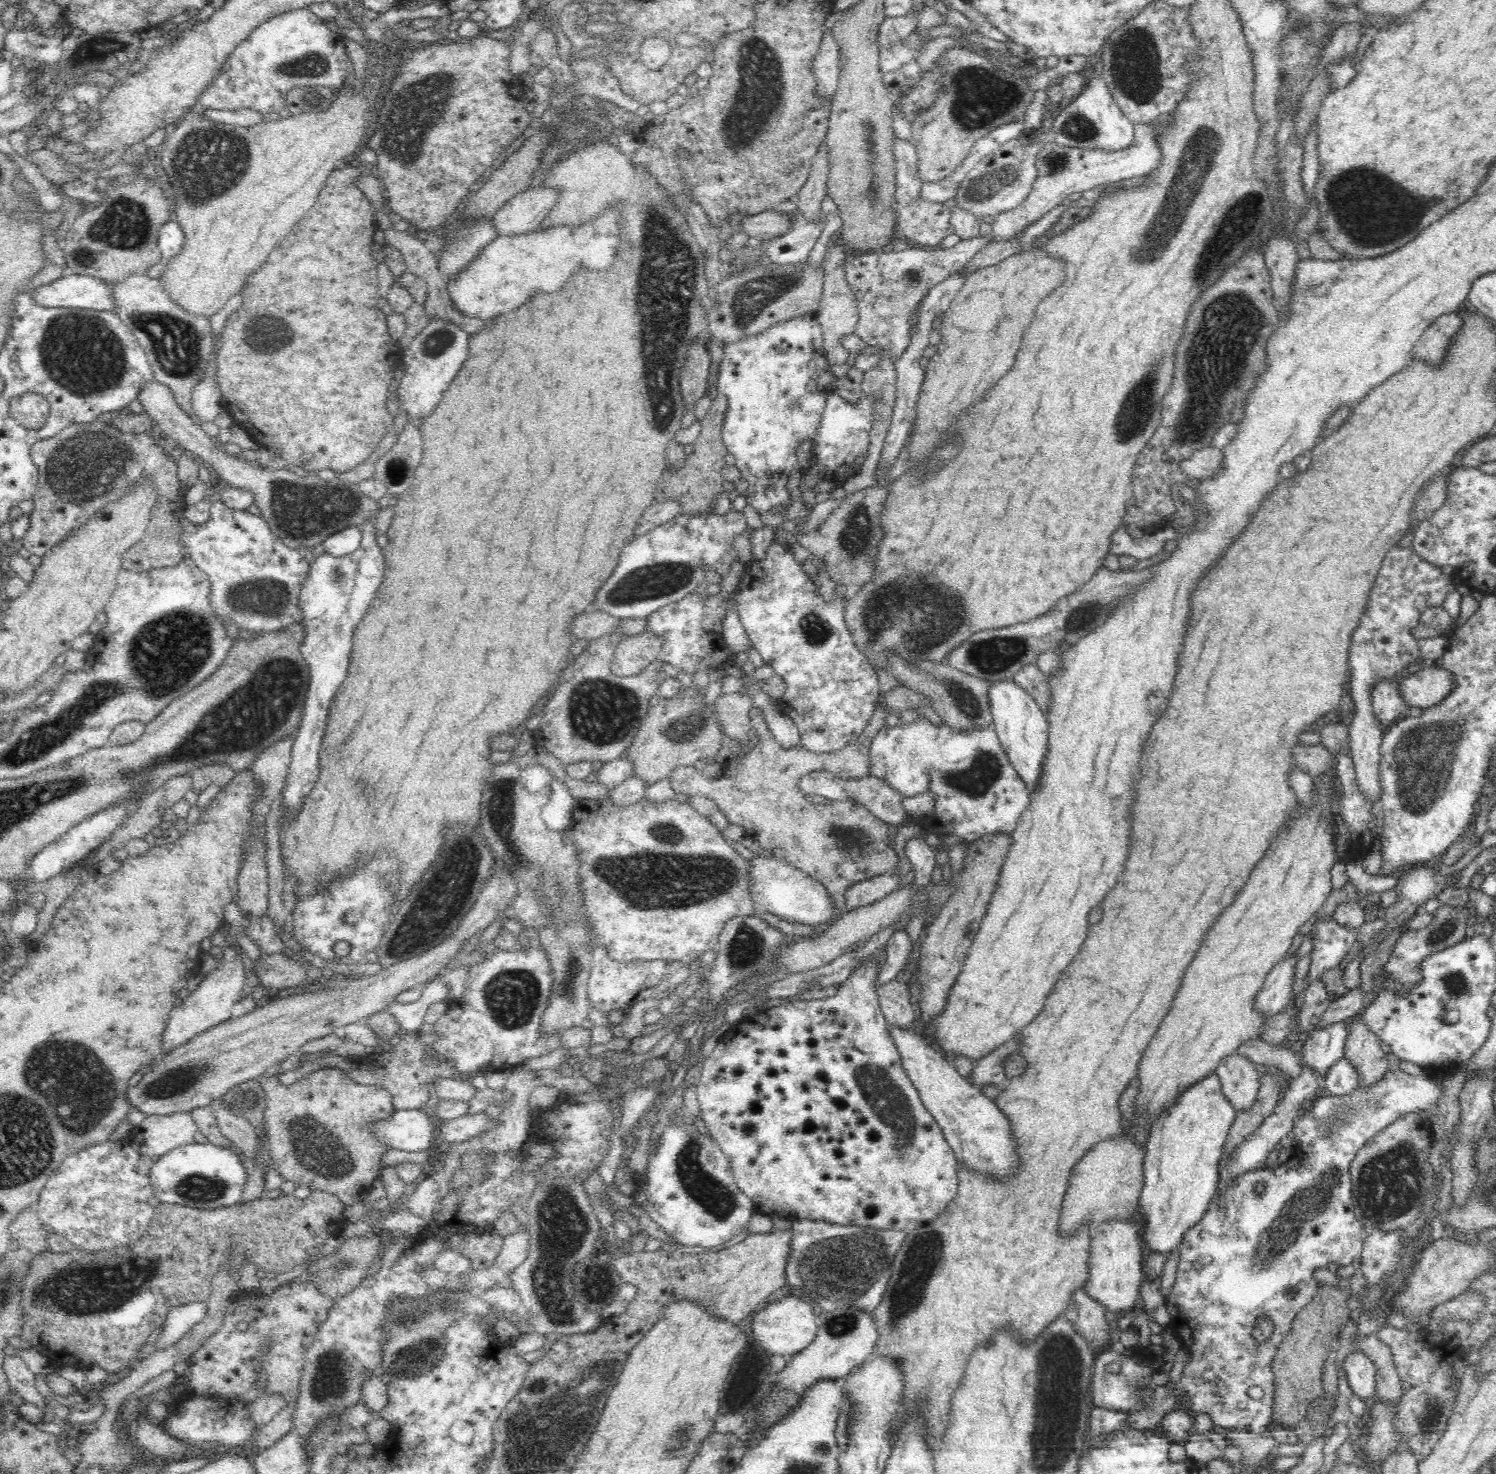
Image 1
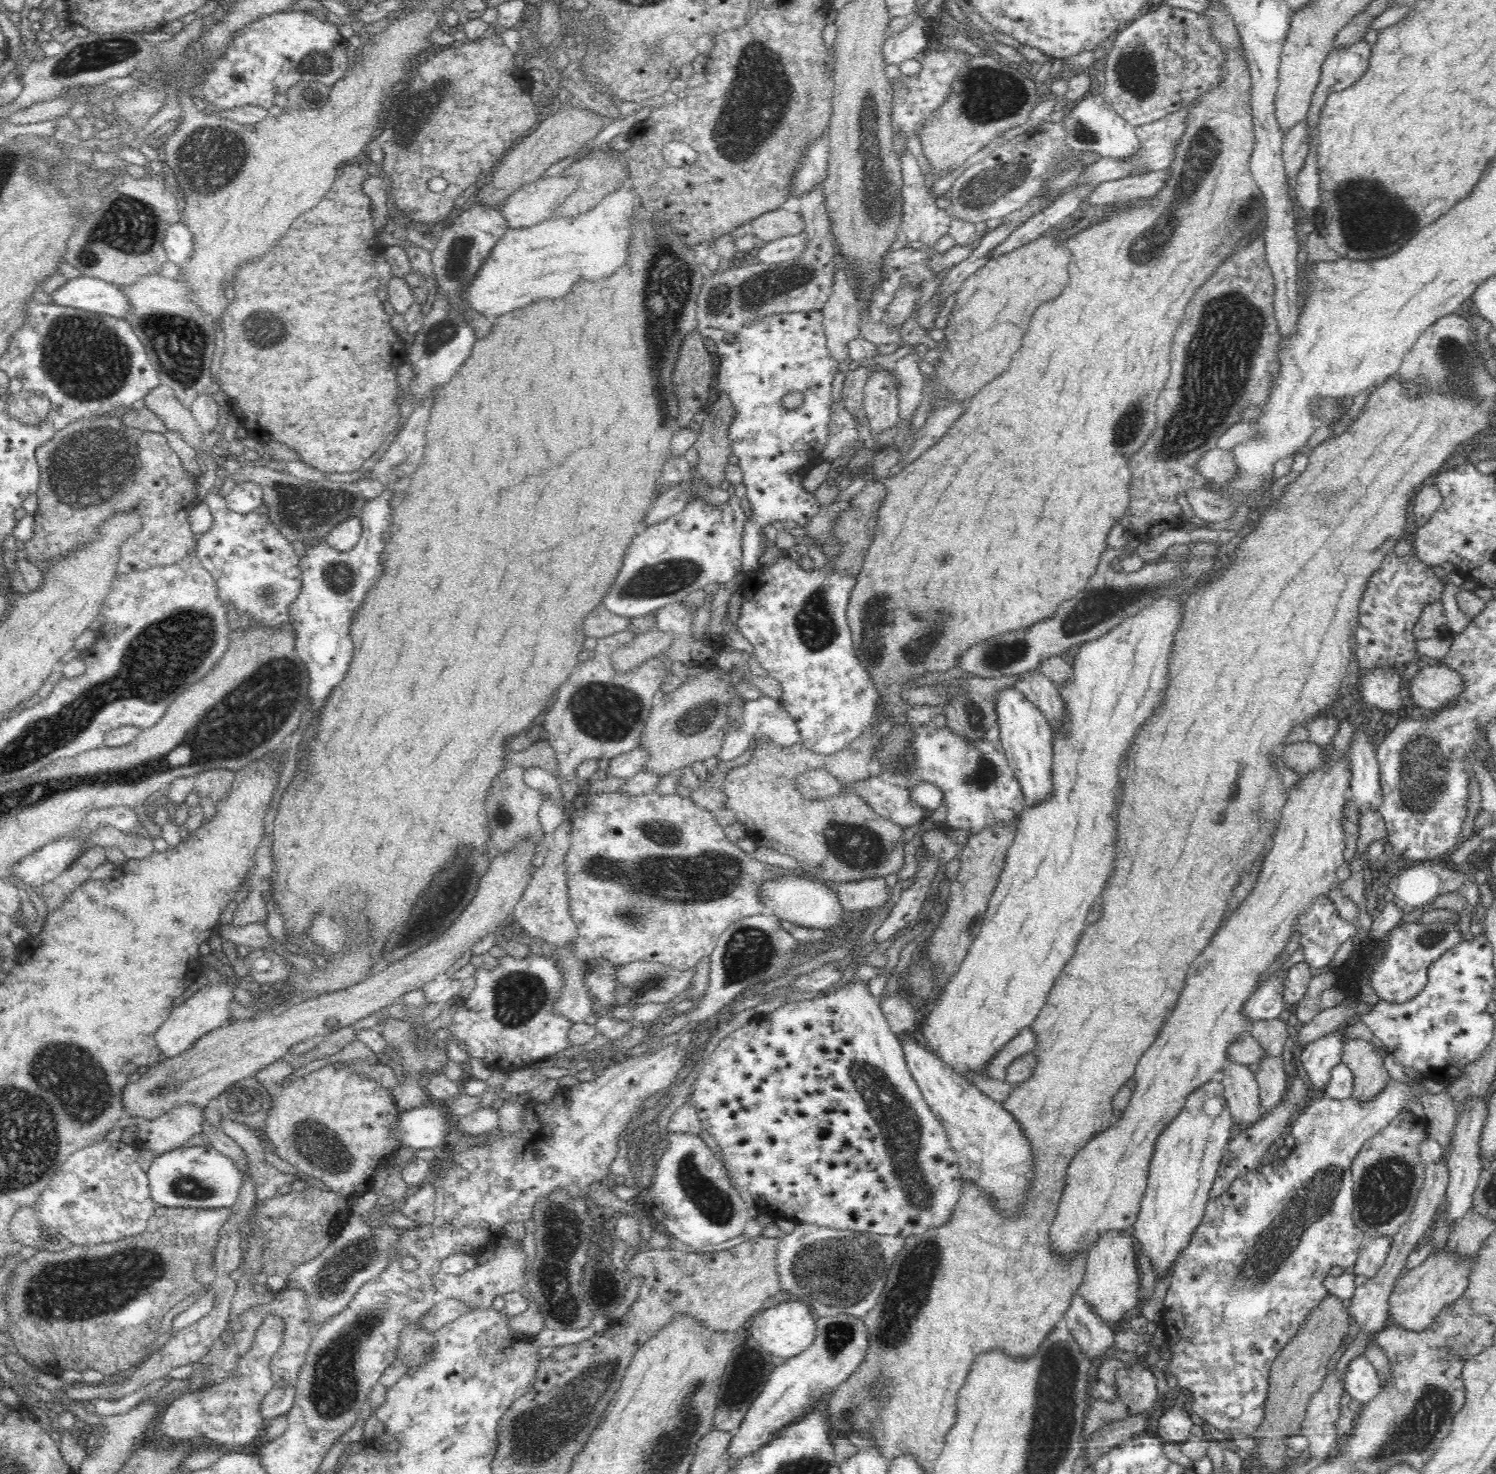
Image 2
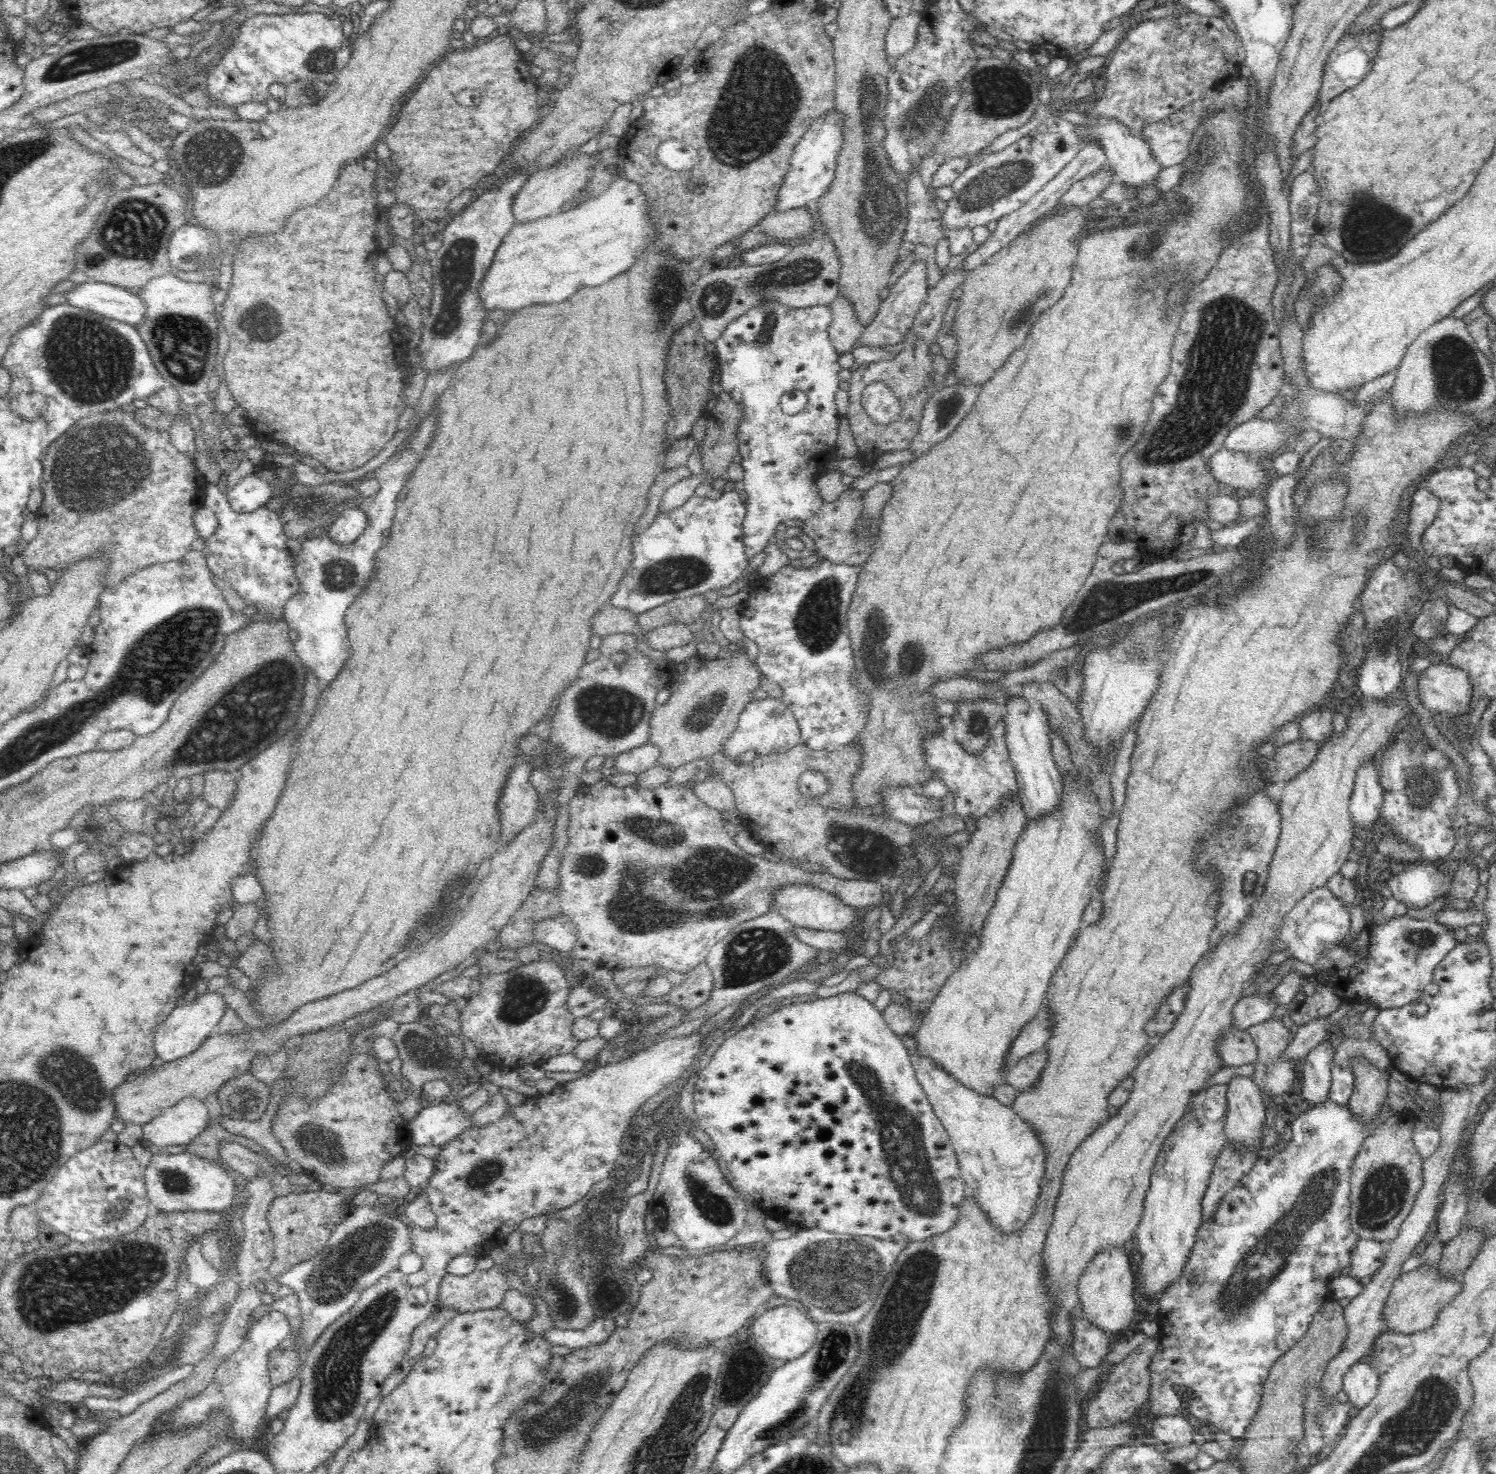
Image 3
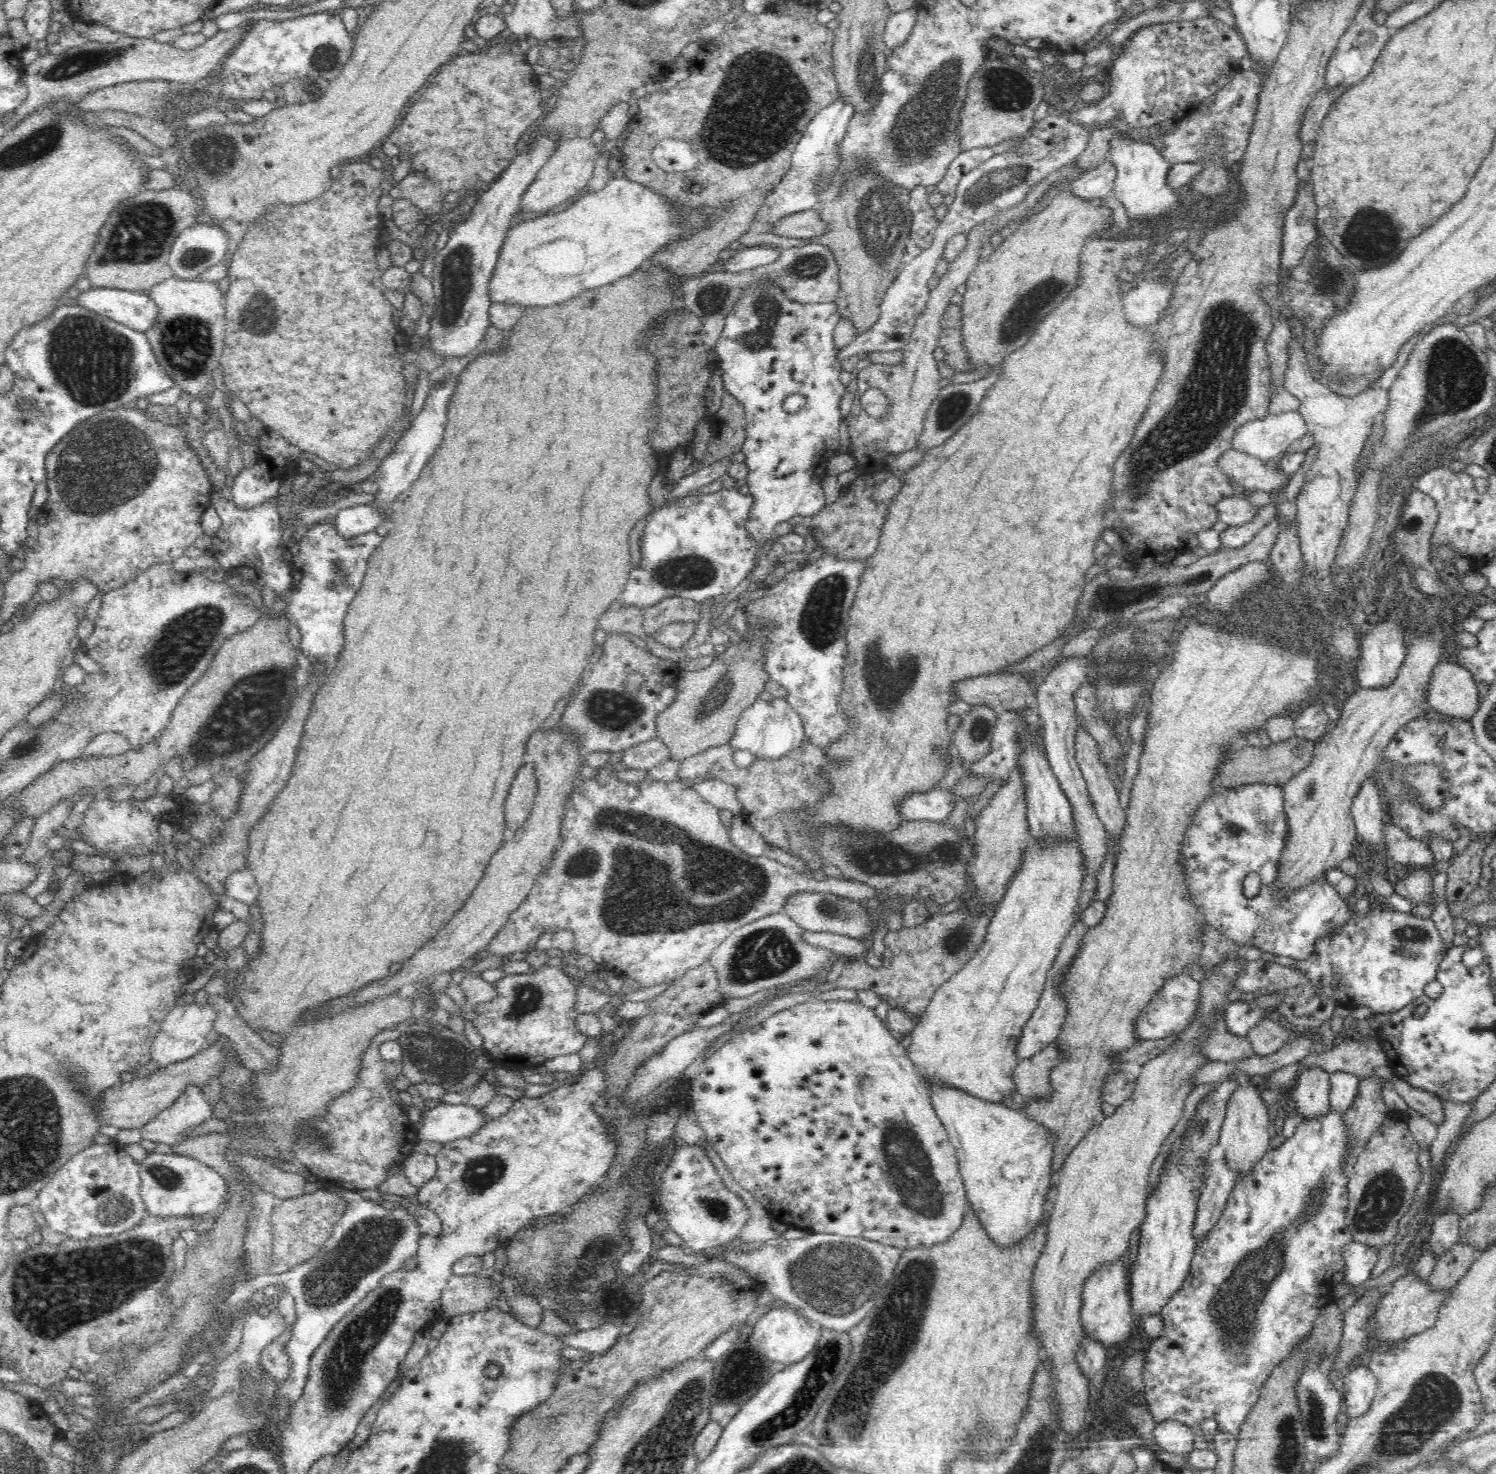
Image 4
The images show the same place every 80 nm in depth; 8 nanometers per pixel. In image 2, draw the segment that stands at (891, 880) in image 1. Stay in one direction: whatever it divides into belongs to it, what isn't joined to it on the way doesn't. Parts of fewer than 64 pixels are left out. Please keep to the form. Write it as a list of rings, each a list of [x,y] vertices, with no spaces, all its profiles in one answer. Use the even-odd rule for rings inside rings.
[[[620,790],[616,792],[586,792],[580,793],[573,802],[573,812],[570,816],[571,821],[571,848],[565,857],[565,865],[567,868],[567,880],[569,890],[569,910],[571,917],[577,924],[579,937],[575,941],[576,956],[579,959],[591,962],[595,958],[604,957],[611,964],[622,966],[630,964],[630,962],[659,962],[662,965],[670,966],[676,971],[687,971],[695,969],[698,962],[704,957],[709,957],[714,948],[716,948],[718,937],[733,923],[741,918],[751,917],[754,915],[772,915],[772,910],[764,907],[762,899],[760,899],[759,886],[768,879],[778,878],[778,876],[788,876],[788,874],[797,874],[797,876],[805,876],[810,880],[822,882],[828,886],[830,890],[834,890],[837,899],[843,904],[845,912],[863,913],[867,911],[875,911],[882,908],[885,904],[891,902],[896,893],[888,892],[888,882],[886,878],[872,878],[850,882],[829,882],[829,880],[821,880],[816,875],[808,875],[808,873],[800,871],[792,871],[782,869],[777,866],[771,866],[764,862],[758,862],[748,853],[742,851],[737,844],[729,842],[724,827],[722,827],[716,819],[714,813],[703,808],[698,808],[691,799],[690,795],[684,791],[677,791],[668,795],[660,795],[655,791],[648,794],[638,796],[626,796]]]

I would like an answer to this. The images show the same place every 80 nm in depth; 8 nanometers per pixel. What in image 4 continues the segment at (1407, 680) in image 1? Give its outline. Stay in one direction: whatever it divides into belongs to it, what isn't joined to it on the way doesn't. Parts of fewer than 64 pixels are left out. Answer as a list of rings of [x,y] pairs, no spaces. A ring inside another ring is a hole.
[[[1451,658],[1432,670],[1427,686],[1427,708],[1443,717],[1468,719],[1478,710],[1478,689],[1473,674]]]

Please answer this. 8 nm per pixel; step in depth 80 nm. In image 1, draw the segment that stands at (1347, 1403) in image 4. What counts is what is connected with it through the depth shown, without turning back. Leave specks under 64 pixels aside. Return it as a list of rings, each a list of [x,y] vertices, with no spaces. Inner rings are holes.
[[[1353,1351],[1344,1360],[1344,1369],[1353,1395],[1370,1403],[1377,1398],[1377,1367],[1361,1351]]]

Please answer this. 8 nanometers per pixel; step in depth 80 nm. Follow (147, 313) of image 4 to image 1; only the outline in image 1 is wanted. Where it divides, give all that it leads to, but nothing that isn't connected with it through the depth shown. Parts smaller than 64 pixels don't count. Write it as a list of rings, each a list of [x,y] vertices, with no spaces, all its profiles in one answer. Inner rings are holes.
[[[65,272],[50,284],[36,287],[30,295],[36,304],[54,308],[113,312],[115,307],[108,282],[72,272]]]

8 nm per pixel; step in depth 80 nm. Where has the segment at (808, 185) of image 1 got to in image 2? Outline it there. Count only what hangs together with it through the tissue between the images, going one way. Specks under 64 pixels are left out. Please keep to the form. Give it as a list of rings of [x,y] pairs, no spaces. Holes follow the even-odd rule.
[[[816,187],[806,191],[798,200],[799,212],[808,235],[804,254],[800,258],[778,264],[752,261],[739,267],[724,264],[715,274],[707,274],[696,298],[697,331],[705,339],[712,338],[718,344],[728,334],[738,332],[742,326],[750,326],[750,322],[762,316],[821,310],[830,298],[834,275],[840,272],[834,261],[839,246],[835,236],[828,229],[830,223],[828,209],[824,205],[824,189]]]

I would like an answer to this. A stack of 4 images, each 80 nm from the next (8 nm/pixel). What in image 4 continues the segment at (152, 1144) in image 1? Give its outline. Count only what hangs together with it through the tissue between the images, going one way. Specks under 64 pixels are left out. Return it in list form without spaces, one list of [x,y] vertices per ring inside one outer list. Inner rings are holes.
[[[188,1086],[178,1100],[164,1109],[140,1131],[142,1139],[156,1144],[180,1144],[188,1133],[212,1117],[211,1104],[206,1102],[202,1089]]]

